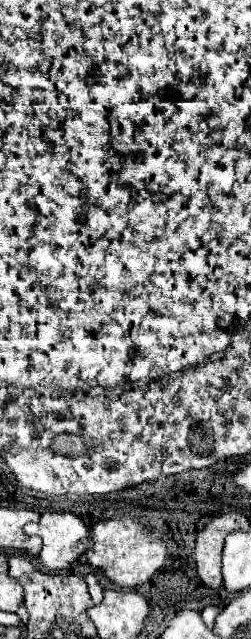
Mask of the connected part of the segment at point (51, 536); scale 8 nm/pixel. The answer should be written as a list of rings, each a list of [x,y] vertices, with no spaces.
[[[43,512],[37,524],[25,526],[25,532],[43,538],[39,562],[47,570],[67,570],[83,556],[83,540],[91,536],[85,522],[71,512]]]

